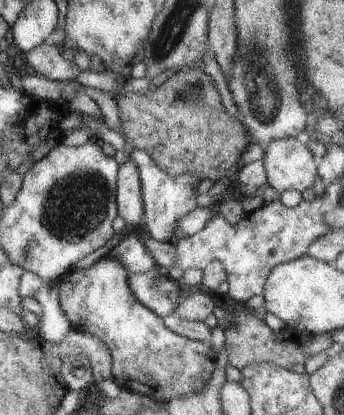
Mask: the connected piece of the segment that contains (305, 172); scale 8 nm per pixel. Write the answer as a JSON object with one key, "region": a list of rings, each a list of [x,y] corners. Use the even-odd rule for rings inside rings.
{"region":[[[295,137],[272,140],[260,159],[266,172],[266,182],[280,193],[291,189],[302,192],[311,188],[316,176],[315,162],[309,149]]]}

